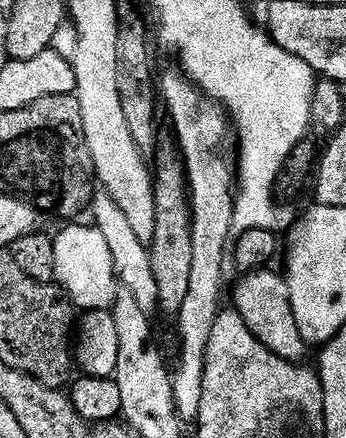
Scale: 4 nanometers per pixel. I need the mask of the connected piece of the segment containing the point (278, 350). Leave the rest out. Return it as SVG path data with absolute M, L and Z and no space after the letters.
M263 268L246 272L233 283L234 306L238 309L241 325L254 333L254 339L274 354L298 356L308 350L308 344L296 328L296 320L290 303L290 293L285 277L281 273L273 274L273 269Z

